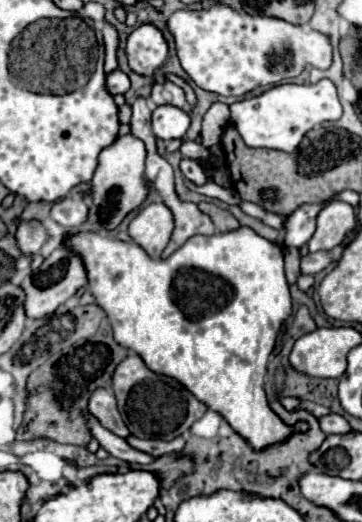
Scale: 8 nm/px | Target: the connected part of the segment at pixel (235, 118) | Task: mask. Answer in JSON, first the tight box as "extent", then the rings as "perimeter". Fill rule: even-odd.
{"extent":[230,80,342,152],"perimeter":[[[330,80],[316,84],[280,84],[254,98],[244,98],[230,106],[230,122],[238,128],[244,142],[252,148],[274,148],[294,152],[304,134],[316,124],[338,120],[342,106],[336,94],[336,86]]]}

